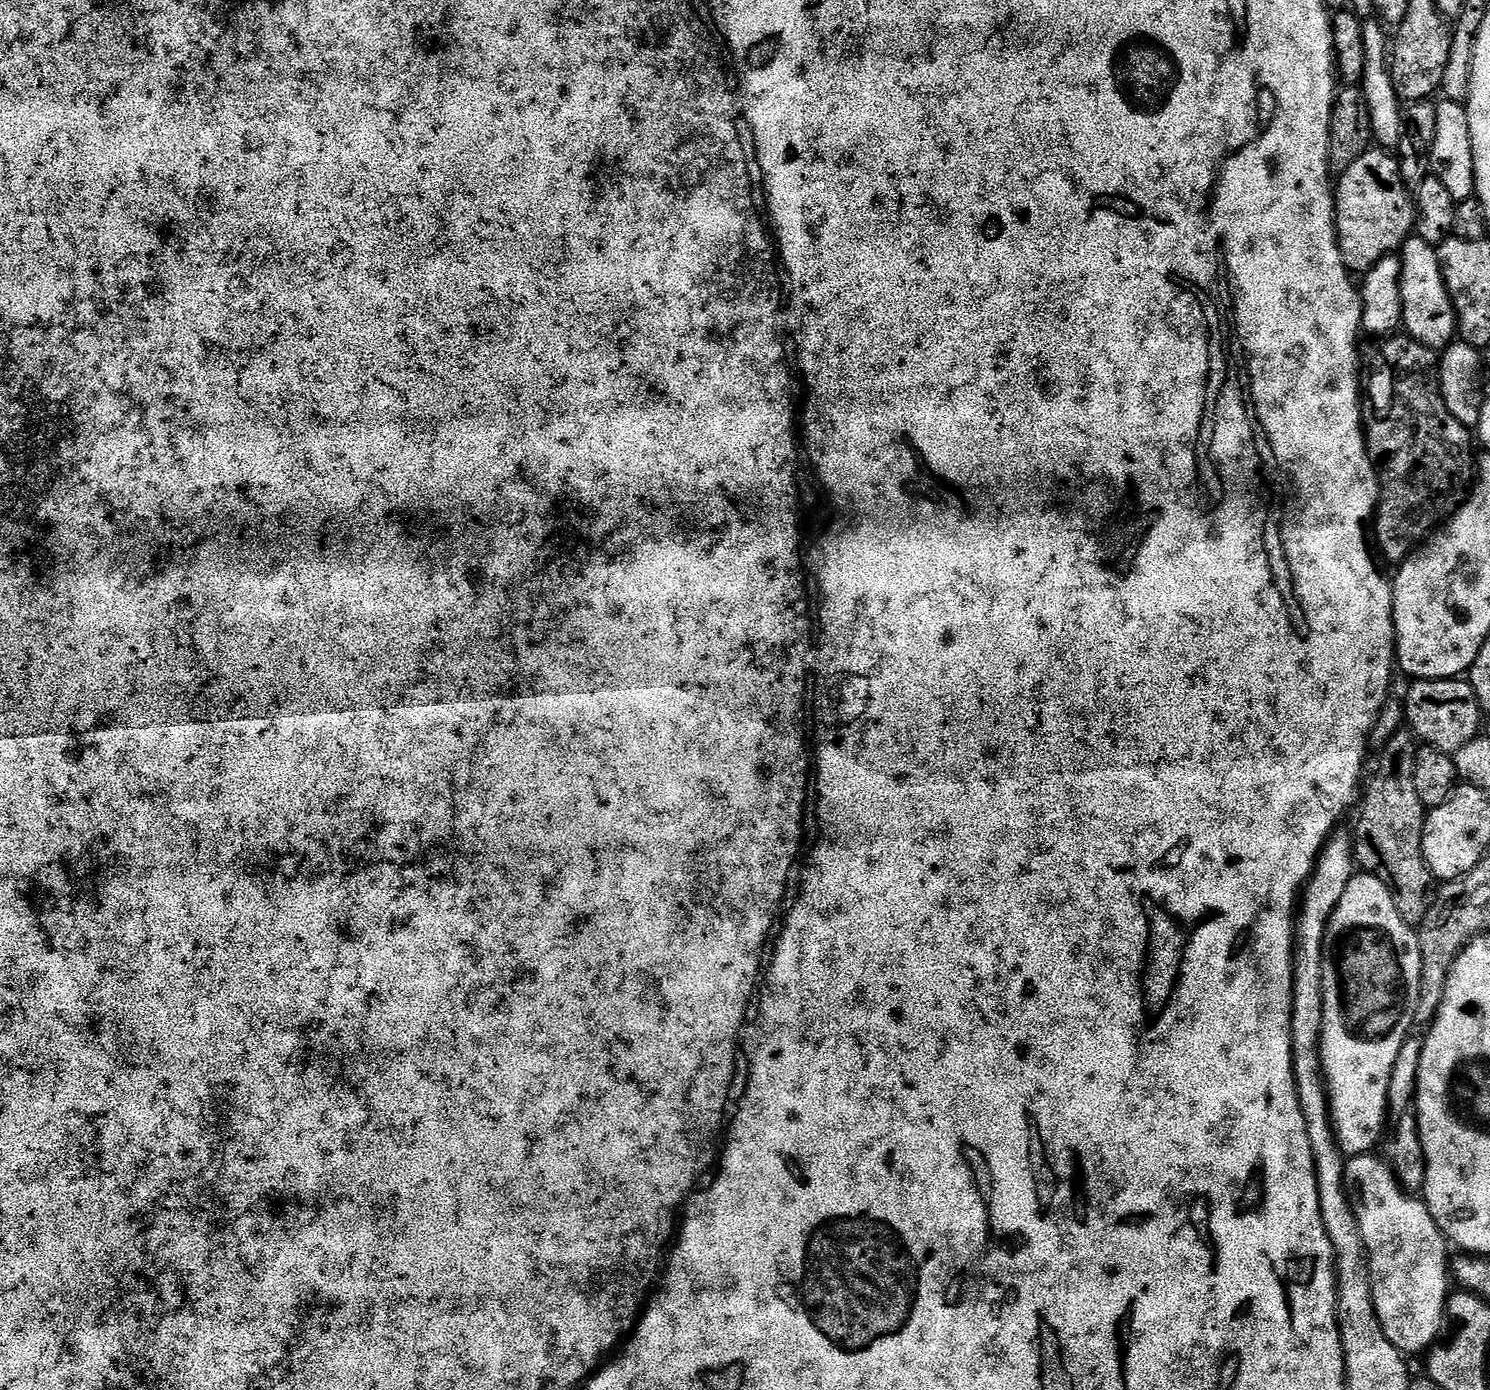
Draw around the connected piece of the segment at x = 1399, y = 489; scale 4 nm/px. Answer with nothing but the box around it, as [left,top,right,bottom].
[1362,334,1474,566]

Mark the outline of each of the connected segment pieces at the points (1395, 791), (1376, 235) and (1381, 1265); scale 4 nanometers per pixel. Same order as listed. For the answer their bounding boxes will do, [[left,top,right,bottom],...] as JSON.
[[1354,726,1438,926],[1334,146,1416,273],[1344,1154,1450,1354]]

